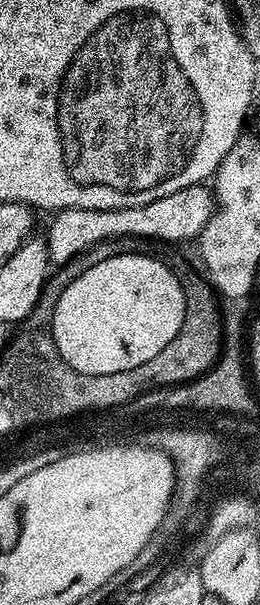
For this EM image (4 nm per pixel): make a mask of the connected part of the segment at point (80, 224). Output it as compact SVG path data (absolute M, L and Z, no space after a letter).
M198 185L196 187L184 187L179 189L175 193L167 193L167 197L159 197L155 201L151 201L147 205L139 205L138 207L124 207L123 209L79 209L78 207L72 207L66 211L56 212L52 216L53 219L49 223L49 235L47 234L47 254L49 256L50 264L60 265L67 262L69 259L75 257L77 254L83 254L89 247L95 245L97 242L103 242L105 239L117 239L117 238L137 238L137 239L148 239L150 241L158 241L162 239L165 243L181 243L184 239L196 240L200 236L201 231L207 225L207 221L213 216L215 210L215 200L213 198L212 190L208 186Z

